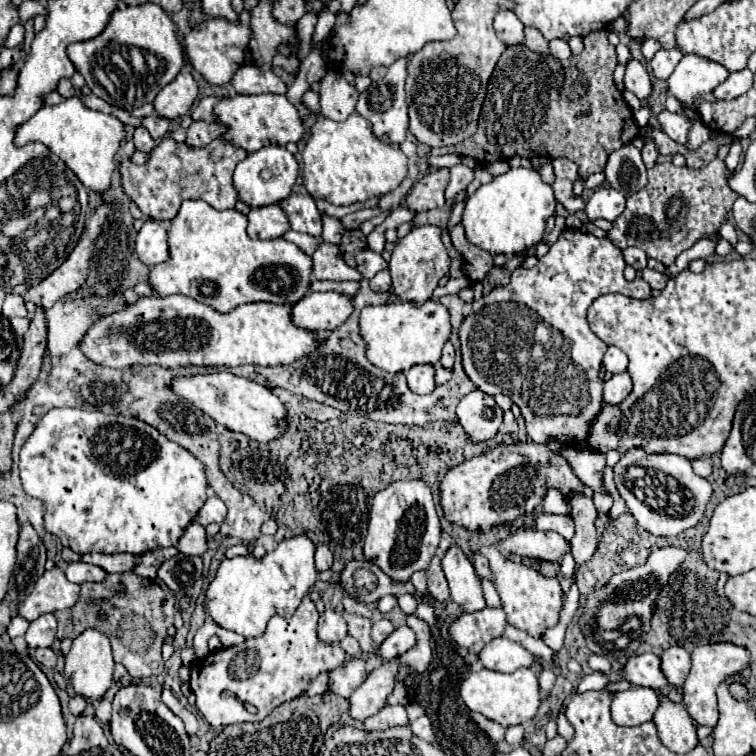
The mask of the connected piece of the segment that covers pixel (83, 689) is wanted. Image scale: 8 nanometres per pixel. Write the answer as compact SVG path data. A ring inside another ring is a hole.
M94 628L84 630L72 642L72 650L66 654L66 666L64 666L66 680L72 684L74 692L84 696L86 700L100 700L114 682L112 672L114 672L114 660L112 660L110 640L102 632L98 632Z

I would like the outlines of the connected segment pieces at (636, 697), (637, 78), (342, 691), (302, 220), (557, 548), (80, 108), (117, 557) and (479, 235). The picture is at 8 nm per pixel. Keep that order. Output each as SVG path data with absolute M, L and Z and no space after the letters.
M632 686L614 696L612 720L620 726L638 726L650 722L658 706L660 706L660 698L656 690Z
M632 60L628 66L626 66L626 74L624 74L624 84L626 84L626 90L634 92L640 100L646 100L652 92L652 86L650 86L650 78L648 78L648 70L644 64L640 64L638 60Z
M352 658L344 666L328 672L328 690L342 698L350 698L350 694L366 680L368 670L362 658Z
M292 194L288 200L280 202L280 206L286 212L292 230L320 238L322 214L318 212L314 200L308 194Z
M520 526L510 536L498 542L500 548L528 558L552 560L558 562L566 552L570 552L570 544L556 532L540 532L536 528Z
M72 96L54 106L44 104L28 122L24 122L16 130L14 144L18 148L30 142L44 144L78 176L78 180L86 188L104 192L110 188L110 176L114 172L114 156L120 150L122 138L124 138L124 124L116 116L90 110L82 104L78 96Z
M126 552L124 554L84 554L82 560L88 564L96 564L104 568L108 574L112 574L112 572L134 570L136 564L140 562L140 556L126 554Z
M510 168L506 174L496 176L470 196L462 214L462 226L466 230L466 238L492 256L520 254L544 238L544 226L546 220L554 216L554 208L554 192L542 182L536 170Z

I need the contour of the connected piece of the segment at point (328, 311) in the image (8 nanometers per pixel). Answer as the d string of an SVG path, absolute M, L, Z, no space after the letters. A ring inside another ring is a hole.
M310 292L306 294L292 312L294 324L314 332L330 332L344 324L354 312L352 298L340 292Z

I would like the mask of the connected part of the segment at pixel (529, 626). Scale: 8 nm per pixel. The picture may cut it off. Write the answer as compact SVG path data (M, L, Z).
M493 545L483 546L471 554L475 553L483 554L490 562L490 570L494 574L494 586L502 600L502 608L506 612L508 624L528 632L534 638L540 638L548 628L554 628L558 624L562 610L562 588L556 576L546 578L536 568L512 562L506 556L502 556L500 550Z

